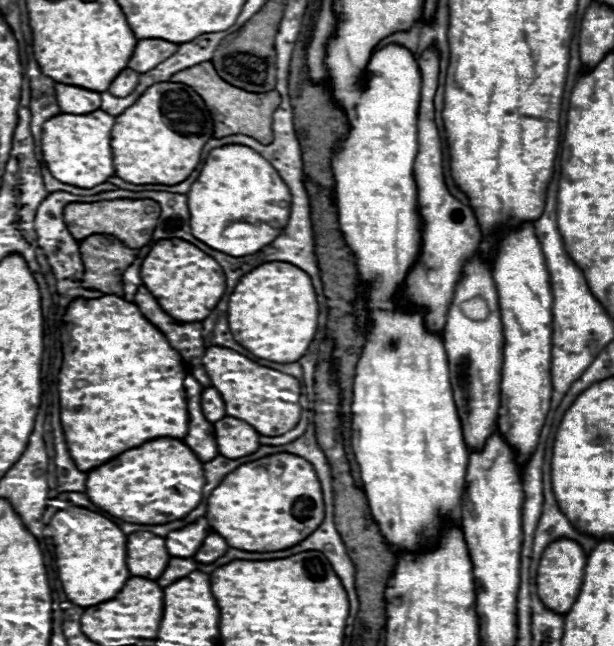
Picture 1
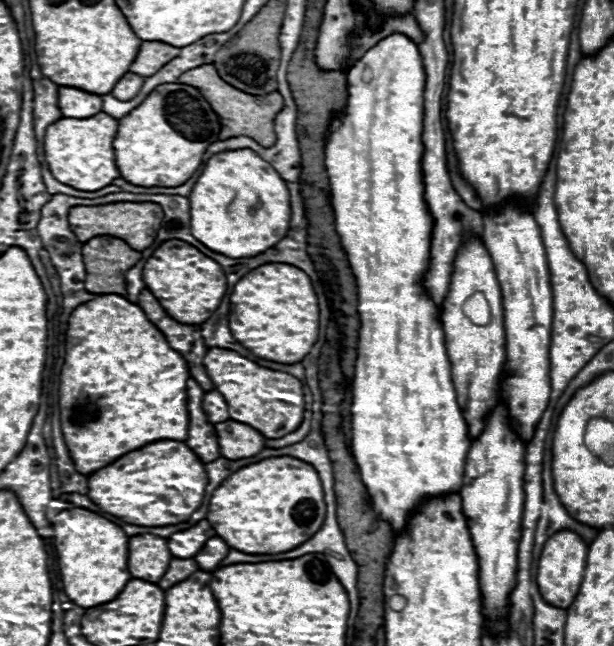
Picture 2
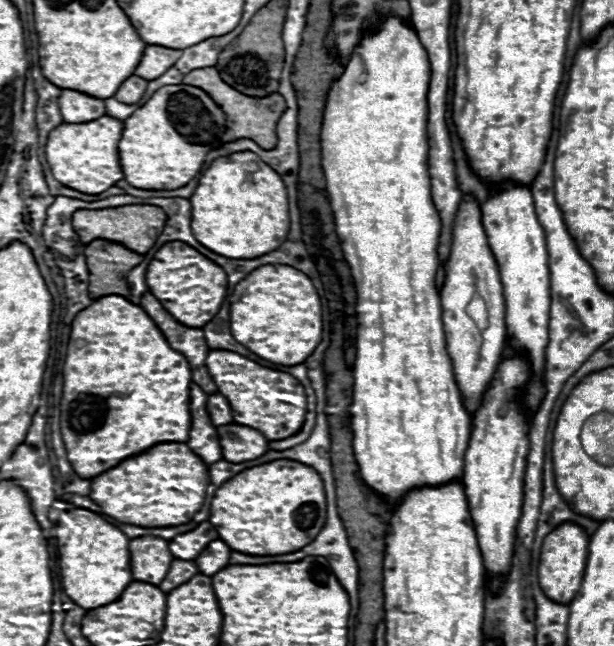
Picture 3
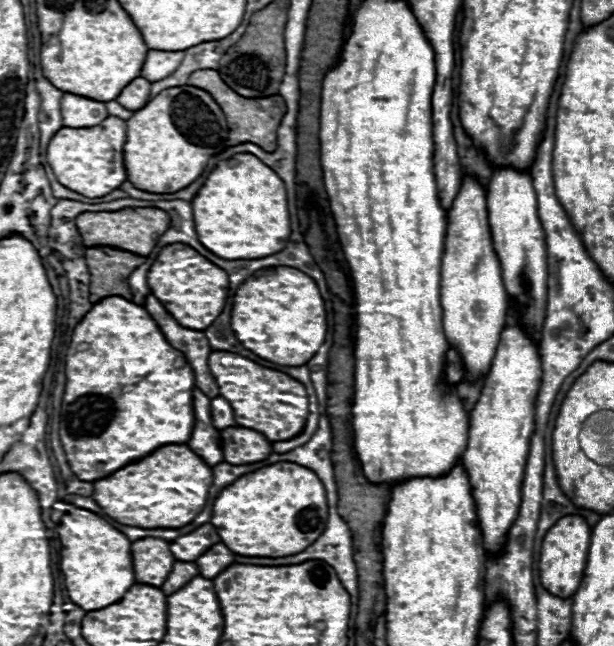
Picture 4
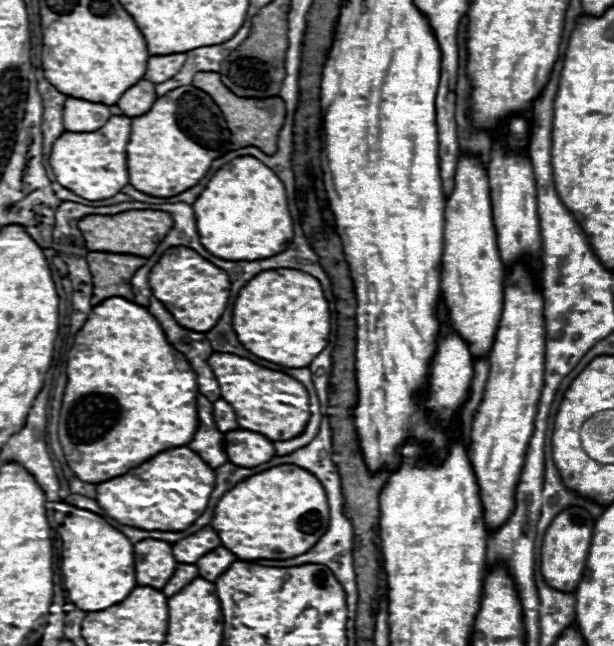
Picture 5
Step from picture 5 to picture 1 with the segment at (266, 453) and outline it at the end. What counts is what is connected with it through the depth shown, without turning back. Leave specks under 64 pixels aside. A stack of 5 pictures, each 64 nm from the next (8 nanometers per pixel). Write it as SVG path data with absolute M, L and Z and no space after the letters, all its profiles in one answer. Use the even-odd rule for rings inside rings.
M232 416L214 422L214 434L218 452L230 460L254 454L260 448L260 434L250 424Z

